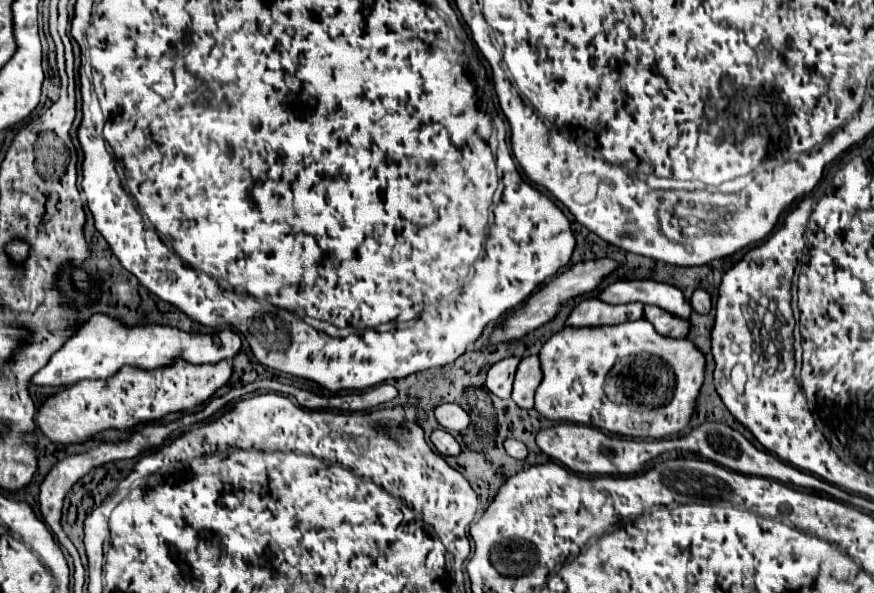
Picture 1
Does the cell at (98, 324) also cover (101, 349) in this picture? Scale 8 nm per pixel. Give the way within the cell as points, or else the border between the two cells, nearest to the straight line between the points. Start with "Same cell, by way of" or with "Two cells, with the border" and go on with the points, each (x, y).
Same cell, by way of (103, 346)

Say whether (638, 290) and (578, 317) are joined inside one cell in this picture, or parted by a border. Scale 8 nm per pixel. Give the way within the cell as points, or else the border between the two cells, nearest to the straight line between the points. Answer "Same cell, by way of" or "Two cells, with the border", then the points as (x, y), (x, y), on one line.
Two cells, with the border (595, 294), (597, 296), (597, 299), (600, 299), (602, 302), (610, 303), (613, 305), (639, 302), (642, 303), (644, 306)

